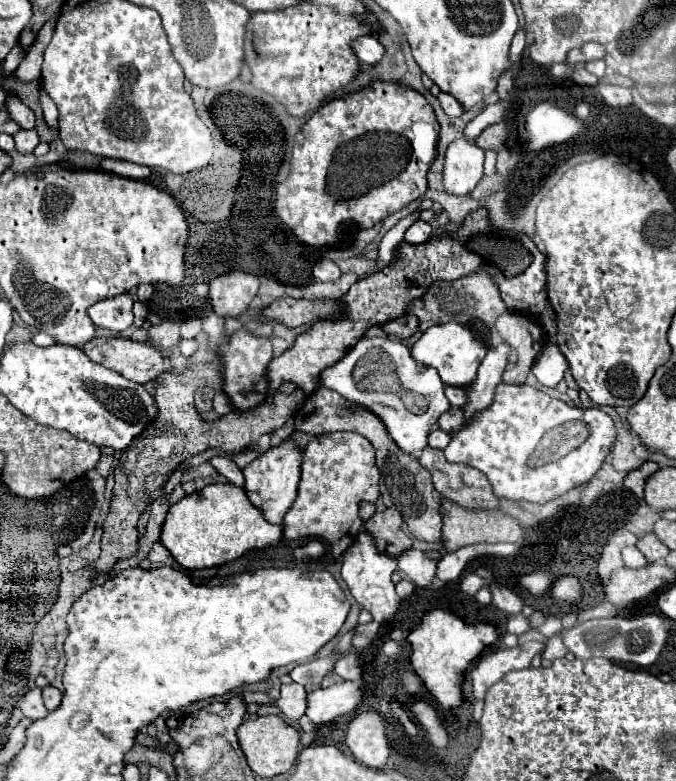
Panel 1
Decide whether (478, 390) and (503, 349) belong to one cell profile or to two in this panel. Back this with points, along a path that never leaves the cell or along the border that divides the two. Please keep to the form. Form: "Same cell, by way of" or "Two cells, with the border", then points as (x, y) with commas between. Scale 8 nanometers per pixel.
Same cell, by way of (489, 369)

